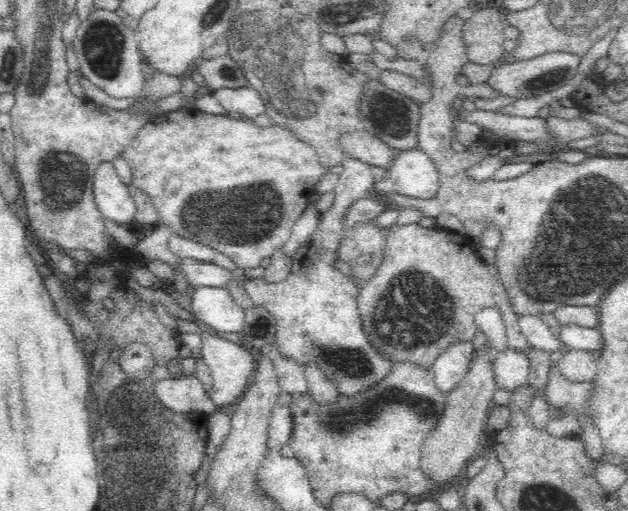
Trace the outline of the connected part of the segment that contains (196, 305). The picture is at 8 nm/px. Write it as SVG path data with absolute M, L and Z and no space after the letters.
M198 286L192 294L192 314L198 324L214 332L242 332L246 308L242 308L226 288Z

